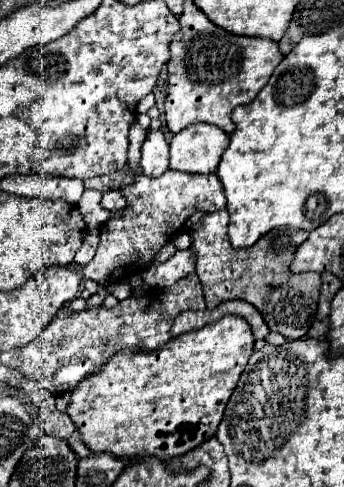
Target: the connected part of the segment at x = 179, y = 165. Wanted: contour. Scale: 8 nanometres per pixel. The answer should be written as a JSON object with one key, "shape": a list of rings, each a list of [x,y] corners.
{"shape":[[[192,124],[170,142],[170,168],[194,174],[212,174],[230,136],[212,124]]]}

